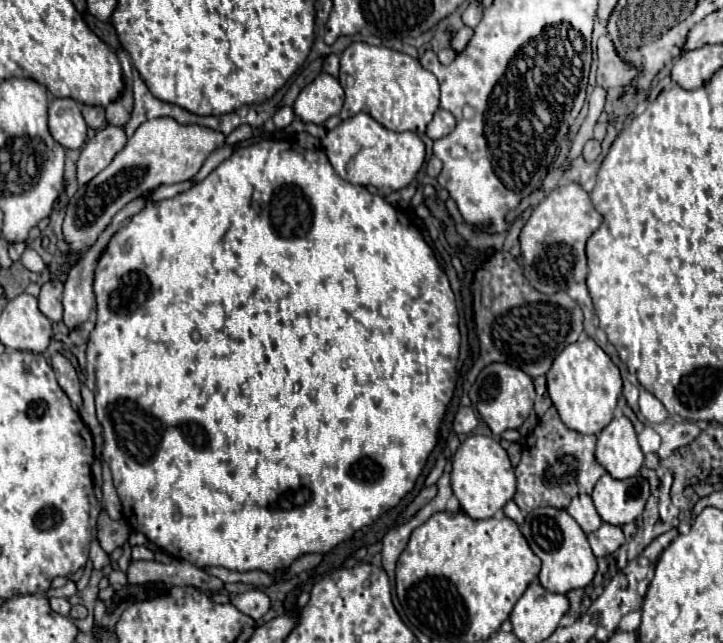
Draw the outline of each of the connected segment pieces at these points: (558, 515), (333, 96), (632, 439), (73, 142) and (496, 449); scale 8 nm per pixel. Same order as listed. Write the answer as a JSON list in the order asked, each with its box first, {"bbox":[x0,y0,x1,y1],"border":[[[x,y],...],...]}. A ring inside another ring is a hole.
[{"bbox":[521,507,597,593],"border":[[[537,507],[525,515],[521,525],[521,533],[525,535],[531,551],[543,561],[539,581],[551,593],[569,593],[571,589],[585,587],[597,573],[597,559],[589,547],[587,535],[579,527],[579,523],[565,511],[555,507]]]},{"bbox":[293,73,343,125],"border":[[[321,73],[307,87],[301,89],[299,97],[293,103],[293,111],[295,111],[295,115],[301,117],[303,123],[317,123],[317,125],[321,125],[329,117],[337,115],[341,111],[341,105],[343,105],[343,89],[341,89],[339,81],[335,77],[331,77],[329,73]]]},{"bbox":[595,417,643,479],"border":[[[615,417],[599,433],[595,457],[611,477],[627,479],[637,475],[643,465],[643,453],[633,423],[627,417]]]},{"bbox":[49,97,89,149],"border":[[[57,97],[49,105],[49,129],[51,129],[51,135],[57,143],[61,143],[67,149],[79,149],[87,139],[87,129],[89,127],[85,123],[83,115],[81,115],[81,105],[75,99],[69,99],[69,97],[59,99]]]},{"bbox":[451,435,515,519],"border":[[[469,435],[453,457],[451,487],[453,487],[453,495],[459,499],[463,511],[469,517],[473,519],[493,517],[515,495],[515,473],[507,457],[507,451],[491,437]]]}]

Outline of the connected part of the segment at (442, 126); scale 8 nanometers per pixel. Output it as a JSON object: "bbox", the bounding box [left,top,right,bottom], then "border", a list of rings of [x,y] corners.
{"bbox":[427,109,455,139],"border":[[[437,109],[431,123],[427,125],[427,137],[441,139],[441,137],[449,135],[453,129],[455,129],[455,117],[445,109]]]}

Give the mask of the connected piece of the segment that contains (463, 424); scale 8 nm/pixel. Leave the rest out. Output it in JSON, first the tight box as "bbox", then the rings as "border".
{"bbox":[453,407,477,433],"border":[[[461,407],[453,419],[455,433],[471,433],[477,427],[477,417],[471,407]]]}

